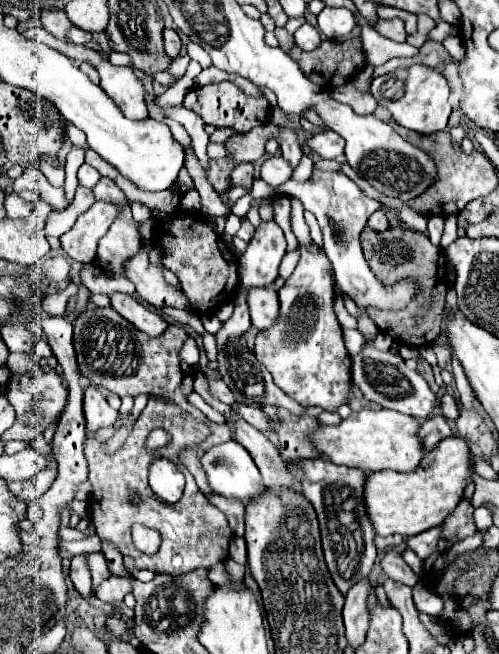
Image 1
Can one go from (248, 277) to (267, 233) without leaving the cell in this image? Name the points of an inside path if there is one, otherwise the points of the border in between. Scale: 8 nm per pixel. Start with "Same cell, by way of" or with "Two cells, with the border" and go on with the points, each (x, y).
Same cell, by way of (256, 255)

